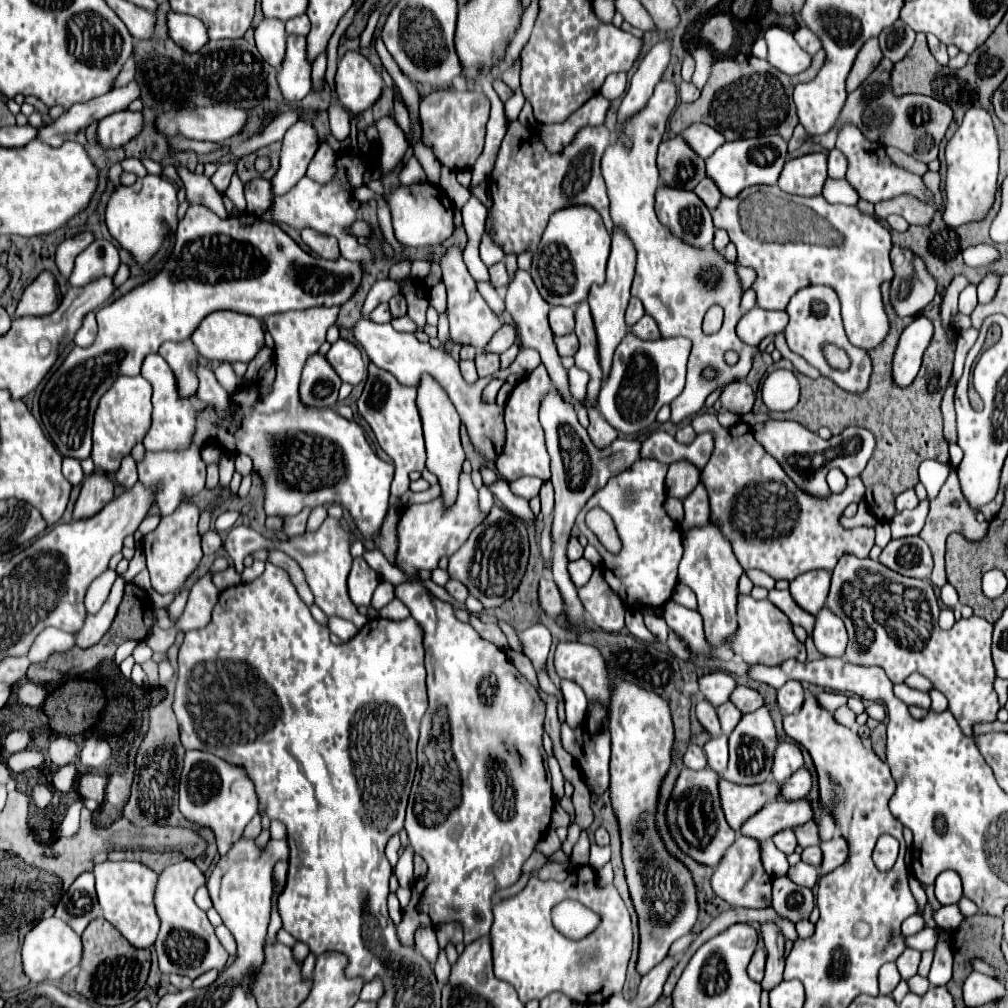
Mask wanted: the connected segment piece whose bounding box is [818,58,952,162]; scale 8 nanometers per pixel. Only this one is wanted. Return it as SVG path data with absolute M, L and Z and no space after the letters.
M882 58L876 70L862 82L862 86L858 86L858 90L848 94L846 106L840 112L838 124L824 136L818 136L818 144L822 148L832 150L838 138L840 126L848 122L858 126L868 140L876 140L876 142L882 142L884 146L894 146L898 150L904 150L904 154L920 162L930 162L938 158L938 144L944 138L948 124L952 122L950 106L930 96L918 96L918 94L906 94L896 98L890 92L890 70L892 70L892 62Z

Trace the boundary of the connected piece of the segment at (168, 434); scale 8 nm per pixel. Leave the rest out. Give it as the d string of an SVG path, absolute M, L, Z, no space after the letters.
M148 354L142 364L142 376L152 384L152 426L148 428L142 444L146 450L180 450L190 444L196 424L196 412L206 408L204 402L198 402L194 396L182 400L176 392L176 378L160 354Z

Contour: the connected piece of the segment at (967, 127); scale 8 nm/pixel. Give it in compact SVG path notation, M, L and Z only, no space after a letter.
M970 108L956 134L946 144L946 204L942 220L956 228L966 222L980 222L988 216L998 190L998 138L992 118L982 108Z

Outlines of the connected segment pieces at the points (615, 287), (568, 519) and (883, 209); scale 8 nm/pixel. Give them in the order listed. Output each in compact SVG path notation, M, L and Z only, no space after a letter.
M616 228L614 234L612 234L612 252L610 252L608 266L606 266L606 282L602 286L590 288L590 294L588 294L588 304L590 304L594 328L596 328L596 338L598 338L598 362L600 362L600 368L604 372L604 380L608 378L614 350L618 348L618 344L626 336L624 310L626 310L628 300L630 300L630 286L632 286L632 278L634 278L634 264L636 264L634 246L632 246L630 238Z
M550 390L550 394L544 394L540 402L540 424L546 436L546 448L550 454L550 466L552 466L552 486L556 492L556 506L554 506L554 524L552 524L552 542L554 542L554 562L552 562L552 572L554 572L554 582L558 582L558 588L562 592L564 604L566 604L566 614L570 622L580 624L584 620L584 606L578 598L576 586L572 584L566 564L566 542L570 538L576 514L582 510L582 506L588 502L588 498L606 484L610 476L616 476L618 472L630 468L638 458L640 458L640 442L638 440L626 440L626 438L616 438L608 448L598 450L590 438L588 432L580 426L576 418L576 408L574 404L566 402L558 390Z
M900 194L898 198L890 198L874 204L874 216L878 220L886 220L886 216L890 214L898 214L898 216L904 216L908 224L928 224L934 212L938 212L936 200L918 202L918 198L910 194Z

